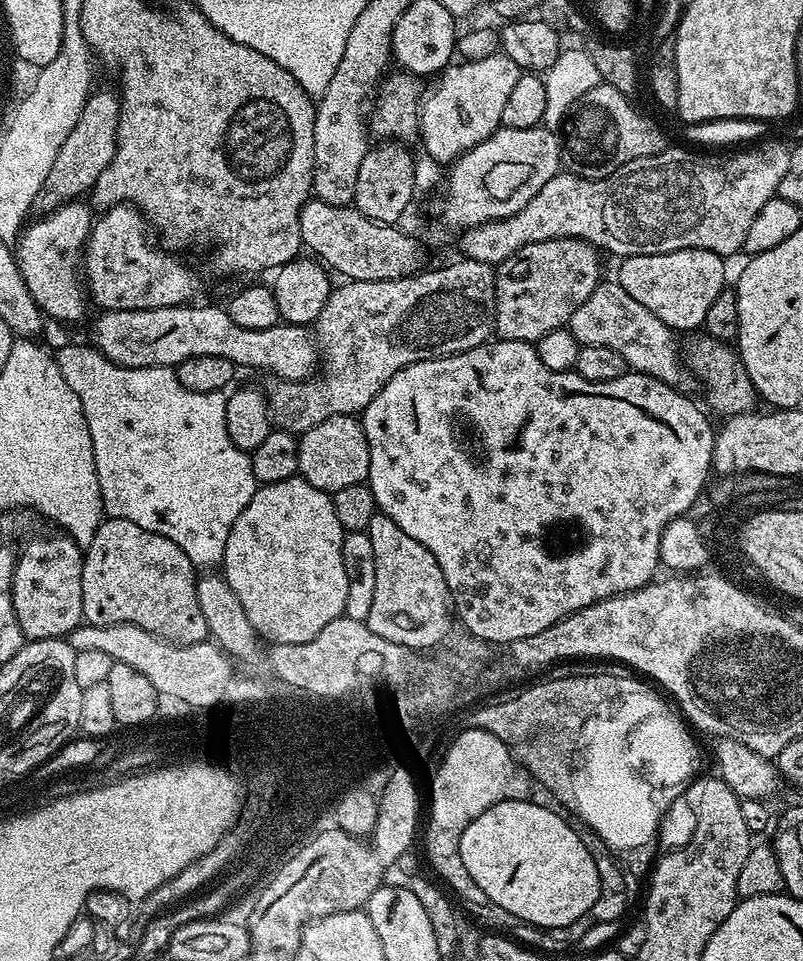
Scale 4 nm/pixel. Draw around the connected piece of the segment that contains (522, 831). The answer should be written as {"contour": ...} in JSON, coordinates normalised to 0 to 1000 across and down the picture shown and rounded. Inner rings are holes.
{"contour":[[[631,832],[610,839],[600,847],[595,847],[595,851],[590,851],[590,855],[585,855],[585,860],[580,860],[580,864],[574,870],[575,895],[590,917],[595,918],[600,922],[600,926],[605,928],[606,940],[619,941],[620,944],[629,945],[635,951],[653,957],[655,961],[667,961],[672,966],[700,965],[714,961],[731,951],[735,945],[740,943],[747,926],[745,901],[736,893],[735,884],[730,884],[730,880],[725,878],[716,861],[711,856],[706,857],[701,853],[702,851],[699,846],[687,845],[684,841],[676,841],[669,837],[661,837],[659,832]]]}

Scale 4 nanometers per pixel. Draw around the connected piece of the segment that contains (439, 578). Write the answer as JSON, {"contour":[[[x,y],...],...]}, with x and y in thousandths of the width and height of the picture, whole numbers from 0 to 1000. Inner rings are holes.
{"contour":[[[471,535],[461,539],[457,555],[466,567],[466,626],[456,646],[458,653],[471,664],[507,674],[529,676],[547,671],[564,657],[563,645],[565,649],[563,615],[555,610],[550,589],[545,589],[540,576],[526,564],[516,564],[483,537]]]}

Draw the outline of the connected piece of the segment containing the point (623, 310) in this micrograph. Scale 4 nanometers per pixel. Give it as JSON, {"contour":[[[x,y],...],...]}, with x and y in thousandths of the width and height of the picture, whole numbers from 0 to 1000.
{"contour":[[[750,293],[745,297],[740,306],[735,306],[735,310],[730,310],[730,314],[715,323],[705,340],[722,359],[760,360],[760,364],[770,364],[788,387],[819,393],[837,404],[847,404],[859,395],[859,388],[849,374],[848,359],[842,359],[843,347],[814,331],[804,318],[785,310],[772,296]]]}

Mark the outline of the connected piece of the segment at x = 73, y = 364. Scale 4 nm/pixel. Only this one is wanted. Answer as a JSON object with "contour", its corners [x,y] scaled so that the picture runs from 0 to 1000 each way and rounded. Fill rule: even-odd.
{"contour":[[[110,356],[80,358],[68,363],[67,369],[77,393],[97,410],[102,431],[107,431],[107,443],[112,443],[131,538],[157,539],[157,543],[167,543],[177,552],[212,560],[245,593],[278,588],[281,560],[286,560],[296,535],[306,531],[321,507],[313,473],[296,468],[281,448],[280,409],[232,406],[212,383],[147,381]]]}

